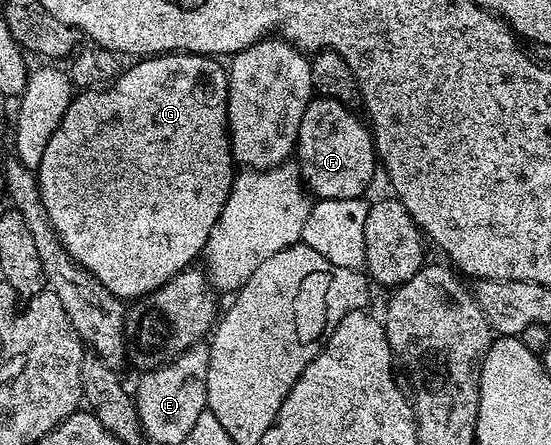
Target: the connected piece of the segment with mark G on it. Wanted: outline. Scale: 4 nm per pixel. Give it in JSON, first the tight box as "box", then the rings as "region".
{"box":[37,51,237,299],"region":[[[172,51],[169,53],[160,53],[154,57],[144,57],[136,60],[135,65],[128,64],[124,68],[123,72],[106,87],[100,88],[88,88],[86,91],[79,91],[72,96],[69,107],[65,111],[63,118],[59,120],[59,126],[56,127],[51,134],[49,134],[46,145],[42,146],[41,152],[43,153],[39,157],[39,169],[37,168],[37,176],[39,178],[39,194],[41,195],[41,203],[45,211],[47,212],[48,219],[51,220],[51,225],[55,229],[59,239],[64,247],[66,247],[69,255],[73,260],[78,263],[83,269],[87,269],[91,272],[99,282],[101,282],[105,288],[112,293],[113,296],[120,299],[138,299],[140,297],[146,297],[148,293],[152,293],[161,287],[169,279],[176,277],[182,269],[188,268],[192,264],[191,261],[202,254],[205,243],[209,239],[209,231],[213,231],[213,223],[217,223],[217,219],[221,215],[221,211],[225,207],[225,199],[229,199],[229,191],[231,185],[235,182],[235,174],[237,172],[236,162],[231,156],[231,139],[227,132],[227,75],[228,70],[223,69],[218,65],[216,58],[211,55],[204,55],[202,53],[185,53],[182,51]]]}

